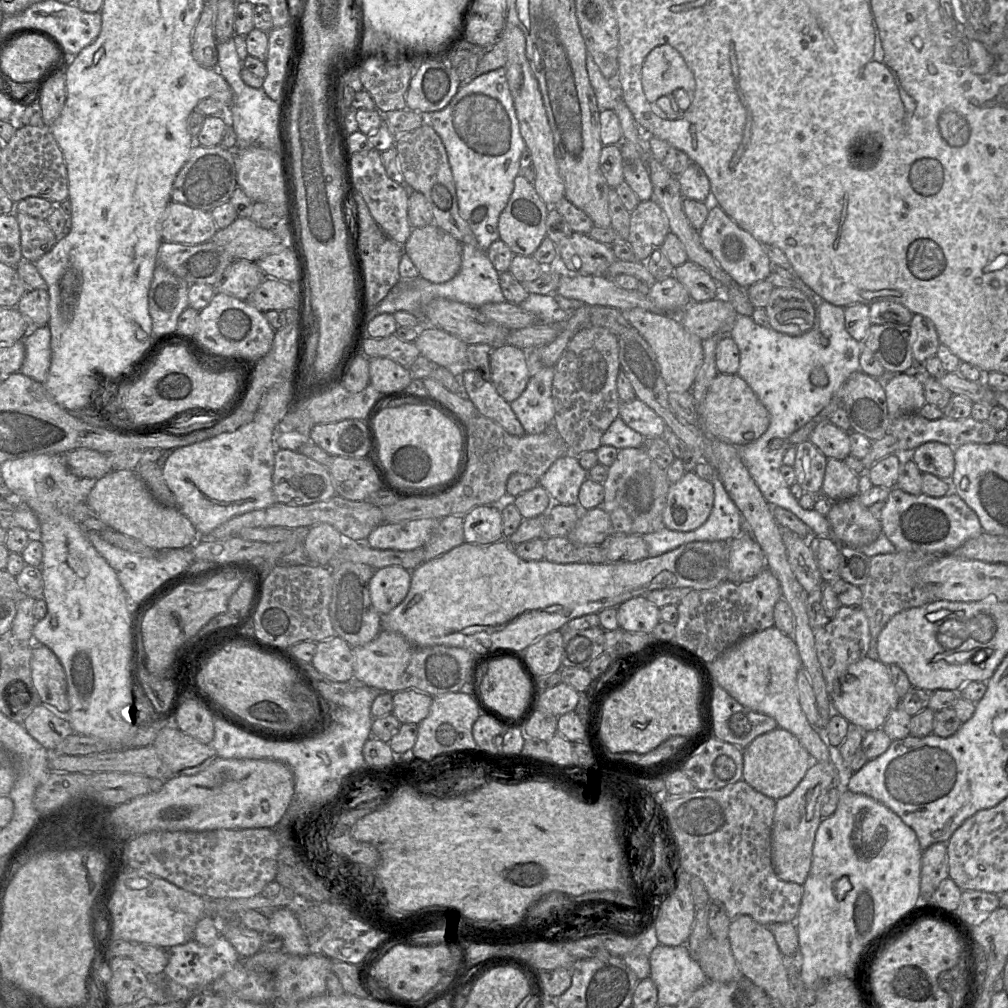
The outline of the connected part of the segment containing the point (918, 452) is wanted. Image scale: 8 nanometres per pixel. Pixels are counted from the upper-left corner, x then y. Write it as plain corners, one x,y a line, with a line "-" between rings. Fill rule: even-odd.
926,442
909,455
922,473
949,481
955,468
954,448
941,442

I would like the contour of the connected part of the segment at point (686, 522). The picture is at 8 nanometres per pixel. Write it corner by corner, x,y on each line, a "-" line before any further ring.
694,471
685,473
669,487
663,512
664,526
679,532
696,530
710,516
714,499
712,482
701,479

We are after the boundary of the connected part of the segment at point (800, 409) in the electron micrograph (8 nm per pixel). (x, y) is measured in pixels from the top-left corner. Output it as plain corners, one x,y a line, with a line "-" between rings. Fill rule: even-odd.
799,277
796,281
815,310
814,325
809,331
800,336
790,336
758,325
751,316
738,314
729,333
740,351
737,374
752,388
770,414
767,431
757,440
737,447
742,462
771,506
791,511
811,528
815,536
834,538
825,516
815,509
806,510
799,505
780,467
784,453
792,446
788,440
790,435
826,407
848,377
860,370
863,342
855,340
846,330
843,307
822,299
-
823,334
829,339
827,347
819,344
819,337

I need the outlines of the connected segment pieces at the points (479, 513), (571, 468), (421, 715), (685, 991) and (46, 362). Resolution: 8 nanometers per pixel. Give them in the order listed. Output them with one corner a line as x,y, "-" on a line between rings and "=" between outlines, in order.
479,505
464,517
464,541
491,544
504,539
501,505
=
572,453
558,458
538,480
549,493
553,502
563,505
578,505
578,494
588,472
582,468
578,456
=
406,689
392,695
392,714
401,724
419,724
428,715
432,697
415,689
=
658,945
649,956
650,978
658,991
658,1006
675,1007
708,981
687,945
=
48,325
32,328
23,339
25,358
18,372
44,384
51,363
50,340

